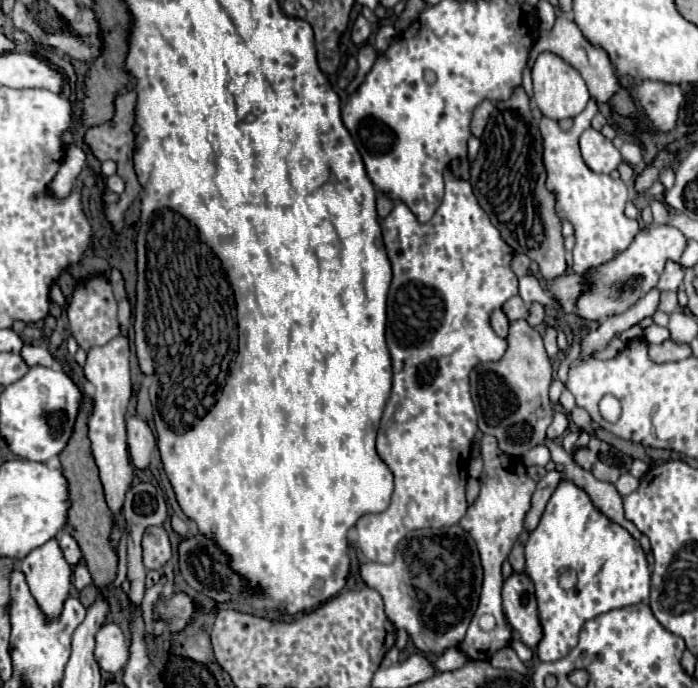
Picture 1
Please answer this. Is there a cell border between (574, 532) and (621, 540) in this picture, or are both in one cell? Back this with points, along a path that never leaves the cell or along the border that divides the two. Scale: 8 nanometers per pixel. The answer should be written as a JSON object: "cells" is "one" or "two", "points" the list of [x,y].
{"cells":"one","points":[[578,553]]}

